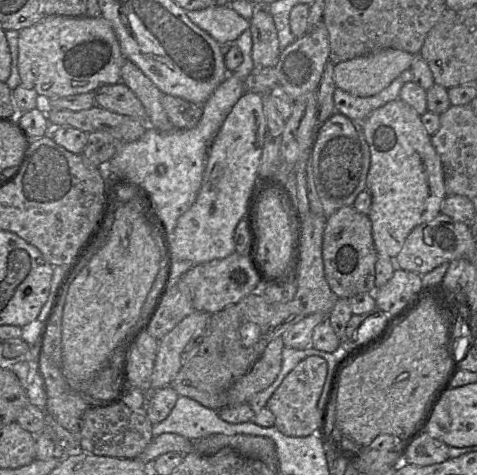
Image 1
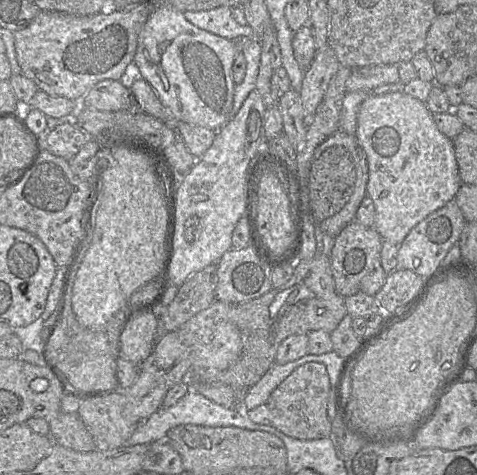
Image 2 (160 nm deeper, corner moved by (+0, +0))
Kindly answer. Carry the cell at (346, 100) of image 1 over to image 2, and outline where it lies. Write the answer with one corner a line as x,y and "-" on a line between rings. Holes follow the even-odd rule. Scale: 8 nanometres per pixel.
371,65
351,70
345,82
346,92
400,82
398,65

